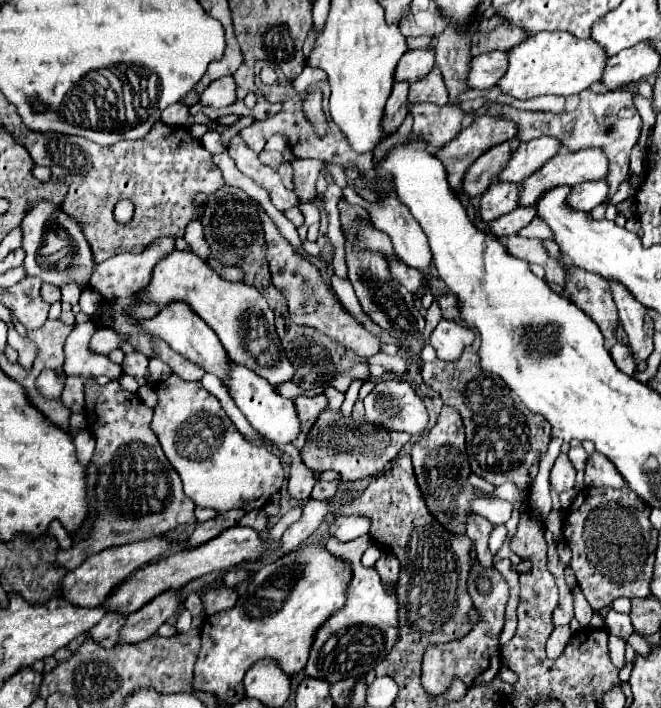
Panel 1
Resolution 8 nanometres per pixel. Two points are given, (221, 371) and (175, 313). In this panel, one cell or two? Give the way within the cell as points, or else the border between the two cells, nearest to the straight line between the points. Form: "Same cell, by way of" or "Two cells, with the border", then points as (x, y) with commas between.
Same cell, by way of (197, 339)

